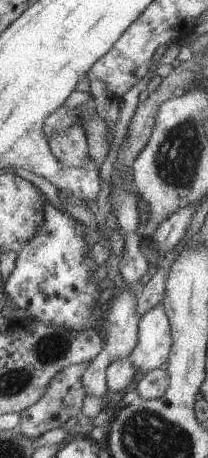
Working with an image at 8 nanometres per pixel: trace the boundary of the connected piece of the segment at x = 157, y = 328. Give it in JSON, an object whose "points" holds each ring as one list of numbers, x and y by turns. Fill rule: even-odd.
{"points":[[159,303,139,319,137,345,128,358,135,373,145,375,167,362,172,344,169,319]]}

